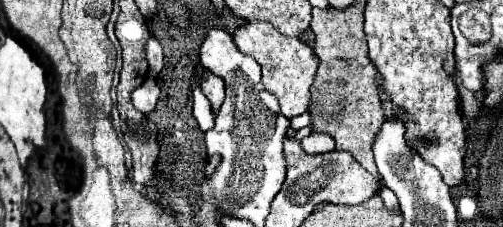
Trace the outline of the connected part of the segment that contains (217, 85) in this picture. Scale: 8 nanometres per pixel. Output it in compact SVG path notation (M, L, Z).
M205 71L201 77L201 91L211 101L213 111L219 111L223 99L225 99L225 83L217 75L211 75L211 71Z

